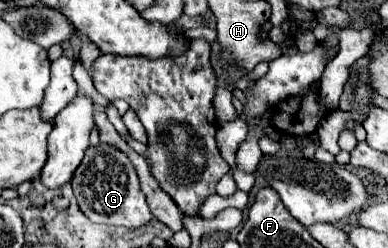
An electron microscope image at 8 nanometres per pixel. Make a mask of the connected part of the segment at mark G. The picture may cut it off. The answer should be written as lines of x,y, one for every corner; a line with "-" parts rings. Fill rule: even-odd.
97,145
85,151
85,157
71,179
71,187
77,197
79,209
93,223
141,227
149,223
153,217
145,201
145,195
139,189
139,179
133,165
129,163
125,153
113,149
111,145

